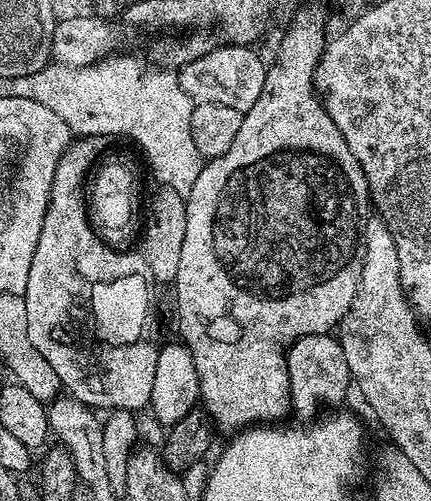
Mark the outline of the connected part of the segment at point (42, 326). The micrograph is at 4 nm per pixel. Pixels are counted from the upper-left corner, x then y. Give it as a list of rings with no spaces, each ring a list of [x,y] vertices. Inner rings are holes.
[[[86,136],[73,139],[67,150],[62,154],[58,166],[54,170],[54,186],[50,186],[50,202],[46,210],[46,218],[42,218],[42,234],[38,234],[38,246],[34,246],[34,262],[30,262],[30,278],[26,278],[26,290],[24,291],[24,301],[26,302],[26,322],[28,323],[30,342],[54,366],[54,374],[58,374],[63,391],[67,395],[73,396],[75,400],[80,400],[93,410],[115,410],[124,408],[130,413],[135,413],[136,408],[147,409],[152,403],[152,391],[154,390],[154,374],[158,370],[158,354],[161,345],[156,344],[156,316],[152,313],[152,299],[156,296],[158,285],[153,280],[150,270],[146,266],[143,255],[139,251],[117,250],[109,248],[103,240],[96,234],[91,220],[88,219],[88,206],[86,203],[86,181],[94,165],[101,159],[104,144],[103,136]]]

